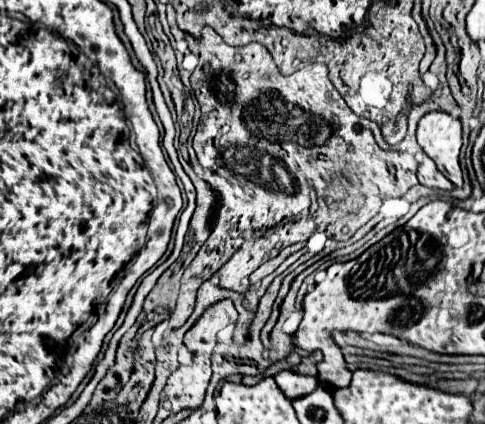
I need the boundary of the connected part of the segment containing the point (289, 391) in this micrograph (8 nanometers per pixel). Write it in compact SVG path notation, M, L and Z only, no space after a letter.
M280 371L274 377L278 389L284 393L284 397L288 397L290 401L300 399L308 393L312 393L318 387L318 379L316 377L308 377L308 375L298 375L294 371Z

